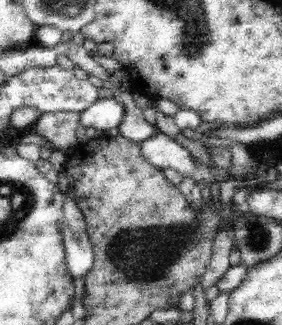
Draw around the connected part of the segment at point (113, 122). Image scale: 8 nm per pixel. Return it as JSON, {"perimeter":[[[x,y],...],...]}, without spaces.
{"perimeter":[[[116,97],[99,98],[85,111],[80,112],[79,123],[93,129],[102,129],[104,132],[113,127],[118,127],[124,118],[125,110]]]}

